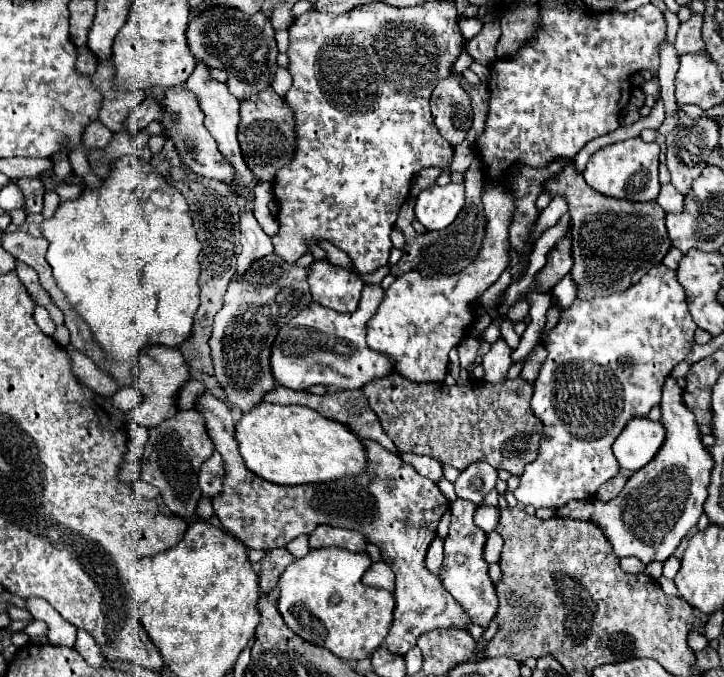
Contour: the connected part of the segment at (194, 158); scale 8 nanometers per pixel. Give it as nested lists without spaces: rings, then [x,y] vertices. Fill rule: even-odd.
[[[185,85],[167,89],[163,107],[165,107],[165,119],[161,119],[161,123],[167,127],[167,137],[177,145],[185,167],[197,175],[229,183],[229,179],[233,179],[233,167],[225,163],[225,157],[221,155],[215,139],[203,127],[203,113],[197,105],[197,99],[189,91],[185,91]]]

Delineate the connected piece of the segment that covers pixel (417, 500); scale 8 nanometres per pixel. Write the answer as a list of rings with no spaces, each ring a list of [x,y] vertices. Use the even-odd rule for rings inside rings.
[[[203,395],[197,409],[205,415],[207,431],[221,453],[225,463],[223,491],[213,499],[213,509],[223,527],[229,529],[239,541],[251,549],[275,549],[285,547],[299,535],[309,535],[317,525],[331,525],[343,529],[357,529],[369,543],[381,549],[383,561],[387,561],[395,573],[395,621],[385,639],[385,645],[395,655],[405,655],[417,645],[417,639],[425,631],[433,629],[465,629],[469,631],[469,615],[461,611],[459,603],[445,591],[439,577],[425,567],[425,551],[435,537],[441,515],[449,509],[447,499],[439,487],[421,477],[409,463],[395,453],[383,449],[375,441],[363,439],[369,467],[363,475],[345,477],[331,483],[277,487],[277,483],[265,483],[257,475],[249,473],[241,459],[235,441],[235,421],[229,407],[213,395]]]

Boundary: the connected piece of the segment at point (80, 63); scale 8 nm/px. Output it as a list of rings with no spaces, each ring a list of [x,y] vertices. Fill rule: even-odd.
[[[79,47],[79,59],[77,59],[77,67],[81,69],[81,73],[93,73],[97,69],[97,59],[95,55],[87,49],[87,47]]]

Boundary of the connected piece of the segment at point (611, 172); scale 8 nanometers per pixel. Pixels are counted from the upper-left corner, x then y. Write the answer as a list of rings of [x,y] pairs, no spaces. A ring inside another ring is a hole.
[[[633,137],[627,141],[607,145],[597,153],[593,153],[585,167],[585,181],[589,187],[607,197],[643,203],[657,199],[659,191],[657,171],[659,171],[659,145],[645,143],[641,137]]]

